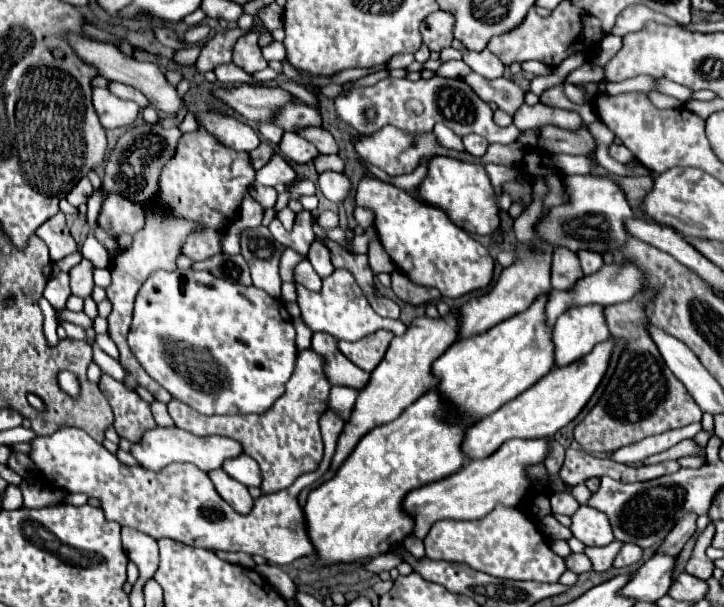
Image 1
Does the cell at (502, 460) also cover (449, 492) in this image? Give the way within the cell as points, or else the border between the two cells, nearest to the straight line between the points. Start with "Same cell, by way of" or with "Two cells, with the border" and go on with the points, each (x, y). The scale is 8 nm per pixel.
Same cell, by way of (474, 481)

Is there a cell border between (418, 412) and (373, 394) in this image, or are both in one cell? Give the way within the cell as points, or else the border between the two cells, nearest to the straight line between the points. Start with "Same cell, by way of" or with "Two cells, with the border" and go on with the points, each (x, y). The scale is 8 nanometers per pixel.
Two cells, with the border (366, 434), (376, 428), (376, 426), (393, 422), (396, 418), (399, 418), (400, 414), (408, 406), (411, 406), (418, 398), (421, 398), (429, 391)

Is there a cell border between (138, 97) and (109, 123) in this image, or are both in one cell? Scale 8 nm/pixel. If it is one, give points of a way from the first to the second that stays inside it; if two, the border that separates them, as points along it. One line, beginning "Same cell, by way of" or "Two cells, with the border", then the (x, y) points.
Two cells, with the border (107, 88), (114, 96), (117, 96), (118, 98), (124, 100), (134, 101), (142, 109)

